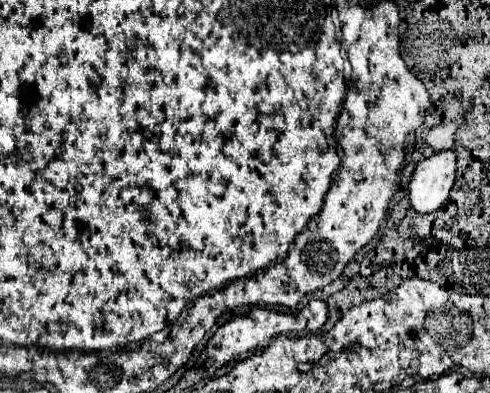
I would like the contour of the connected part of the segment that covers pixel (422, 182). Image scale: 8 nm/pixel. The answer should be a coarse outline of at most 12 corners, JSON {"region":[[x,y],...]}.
{"region":[[451,149],[417,163],[409,183],[417,213],[437,211],[457,177]]}

